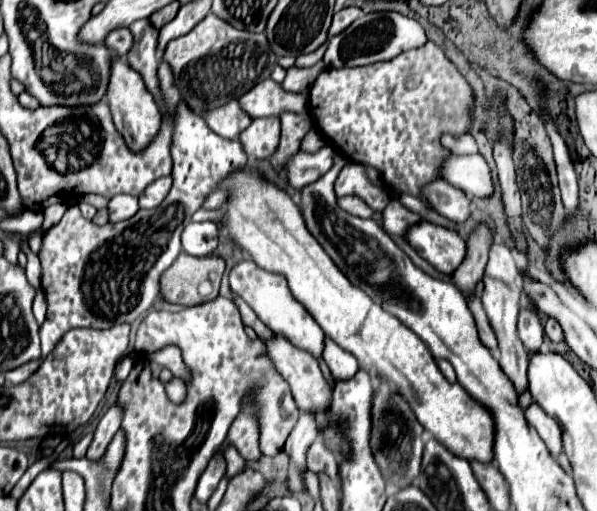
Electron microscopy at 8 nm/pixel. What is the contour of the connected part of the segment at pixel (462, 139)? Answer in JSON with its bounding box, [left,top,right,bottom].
[442,134,479,155]

